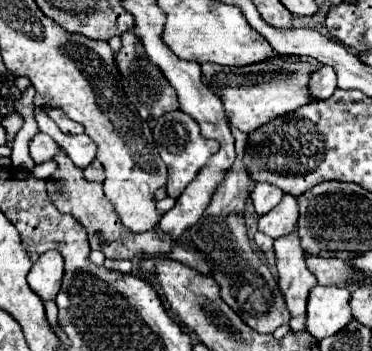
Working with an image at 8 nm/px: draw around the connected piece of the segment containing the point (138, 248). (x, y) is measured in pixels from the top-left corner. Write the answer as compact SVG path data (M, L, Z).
M58 152L54 162L58 164L58 168L52 174L54 180L48 180L48 184L52 188L52 190L48 190L48 196L50 196L50 200L56 204L56 208L60 212L72 214L88 230L88 240L90 240L90 248L92 250L100 250L100 252L106 254L106 258L118 258L118 260L140 258L140 254L160 254L164 258L172 258L172 260L178 260L178 262L182 262L186 266L192 266L192 268L196 268L202 274L210 274L210 268L208 268L210 262L196 248L192 248L188 244L180 246L178 242L172 244L170 236L162 234L158 228L154 228L150 232L144 232L144 234L134 234L128 228L124 228L124 224L116 216L116 210L106 200L102 184L100 182L88 182L84 178L82 170L76 168L72 164L72 160L68 160L66 152Z

